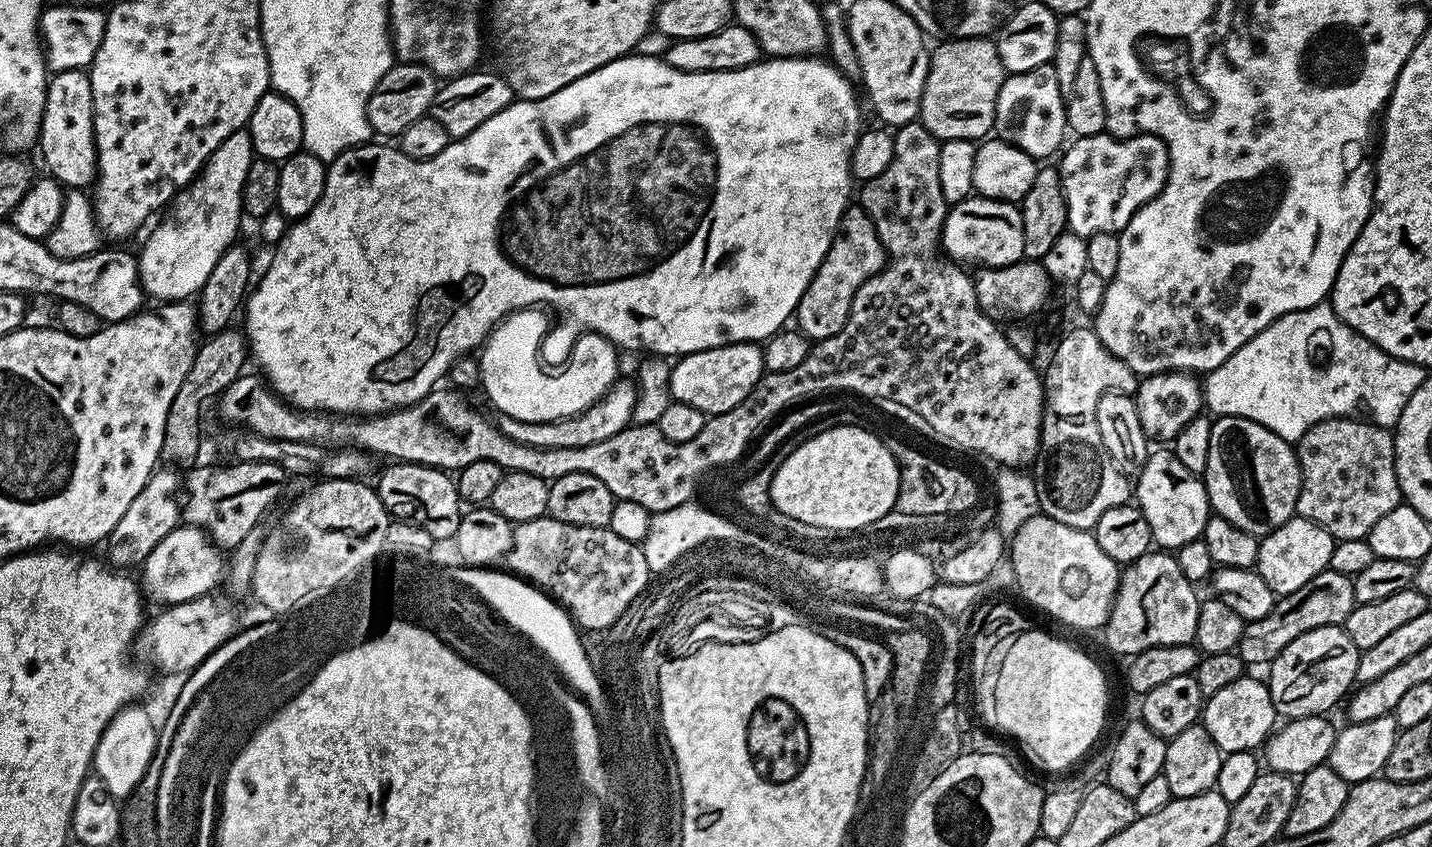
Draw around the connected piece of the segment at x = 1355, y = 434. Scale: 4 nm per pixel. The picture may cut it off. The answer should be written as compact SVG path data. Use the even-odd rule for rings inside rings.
M1333 416L1331 420L1319 420L1295 445L1300 459L1300 493L1296 503L1296 515L1322 526L1337 540L1363 540L1374 530L1385 514L1390 514L1402 503L1398 474L1396 473L1396 441L1389 429L1369 424L1363 418Z

